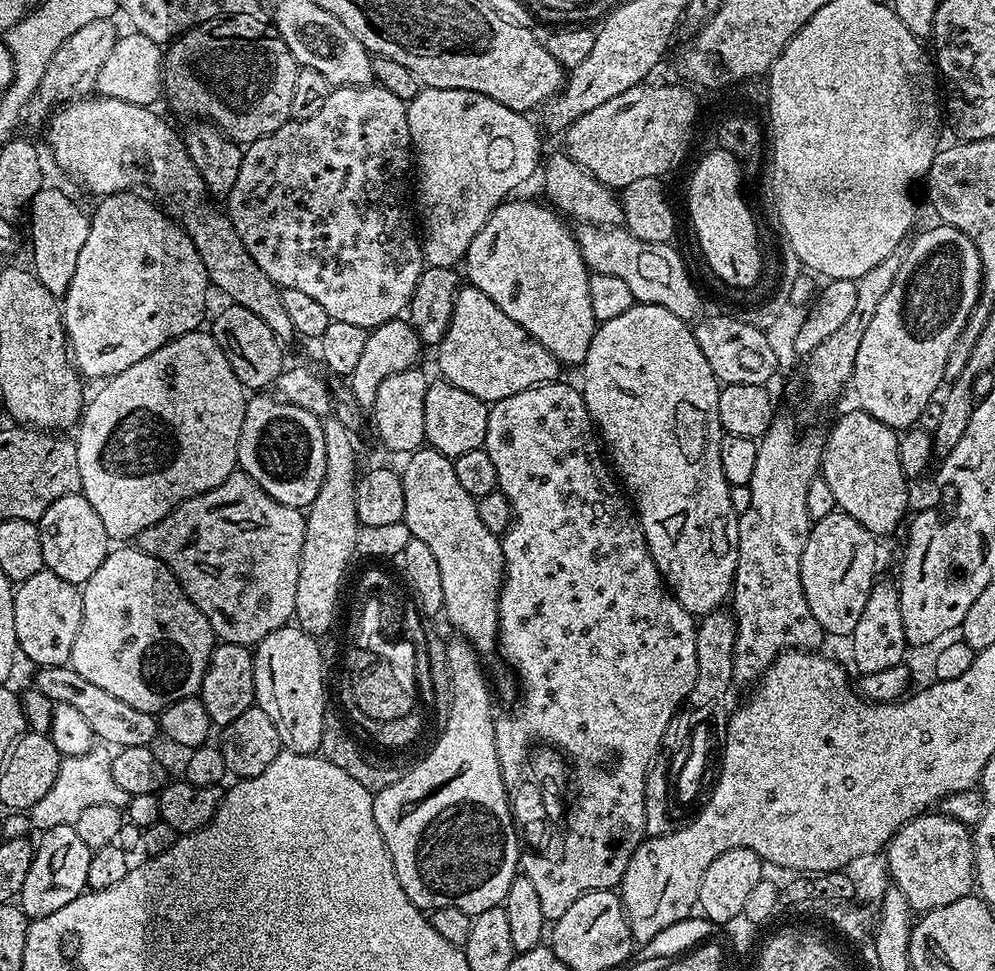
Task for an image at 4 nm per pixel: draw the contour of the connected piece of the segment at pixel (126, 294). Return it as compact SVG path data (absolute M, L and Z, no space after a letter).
M136 190L116 192L97 204L100 205L96 213L91 213L86 242L78 250L74 274L62 297L62 311L68 351L76 371L89 381L100 382L122 374L122 370L130 370L134 362L142 362L142 358L154 354L163 344L197 331L203 325L200 323L204 320L210 281L194 242L147 195Z

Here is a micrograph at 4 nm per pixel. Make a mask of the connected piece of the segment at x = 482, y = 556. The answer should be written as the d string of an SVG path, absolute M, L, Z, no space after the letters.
M422 447L411 453L402 467L402 491L406 494L406 510L402 523L412 531L434 554L438 562L438 571L442 574L442 594L444 607L442 616L445 616L459 635L467 640L477 653L496 652L500 635L500 619L498 618L498 602L500 588L504 584L504 551L500 545L501 537L490 534L486 530L482 518L478 518L477 497L466 494L466 490L458 483L458 474L454 474L453 457L443 456L438 450Z

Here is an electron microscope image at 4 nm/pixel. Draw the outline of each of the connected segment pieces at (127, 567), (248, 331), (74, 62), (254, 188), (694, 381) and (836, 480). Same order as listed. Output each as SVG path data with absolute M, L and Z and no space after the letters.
M139 546L113 547L109 551L108 557L102 562L102 566L98 566L98 570L94 570L94 574L90 574L90 578L82 585L82 591L84 594L82 598L82 630L78 630L78 638L74 638L70 666L75 672L82 674L82 678L86 678L86 682L94 682L94 686L108 691L109 694L114 694L114 698L127 702L129 706L134 706L134 710L146 710L153 714L158 714L166 706L170 706L182 698L190 698L199 693L202 678L206 674L208 663L212 657L214 633L210 622L202 614L202 610L198 610L198 606L194 606L194 602L190 602L190 598L182 590L174 573L162 561L146 554Z
M231 302L225 303L225 305L225 308L212 320L210 334L214 338L214 342L218 342L222 354L226 354L226 362L230 362L234 374L245 389L271 389L276 383L278 374L283 372L286 367L285 349L282 347L280 339L276 337L274 330L270 330L270 326L266 326L266 322L262 322L262 318L258 318L258 314L246 310L246 306L238 306Z
M112 20L90 22L90 26L82 26L82 30L70 34L70 38L66 38L66 42L58 46L54 58L50 58L50 66L46 66L46 74L42 74L40 85L28 103L27 123L43 125L57 106L83 98L95 89L98 70L102 70L110 50L114 50L118 35L118 29L114 25Z
M357 86L355 88L333 88L332 93L322 102L322 110L305 120L289 120L274 134L266 134L266 138L258 138L244 148L242 166L238 170L238 182L234 182L234 190L226 197L226 214L238 234L242 238L242 246L250 250L250 258L266 270L266 274L281 288L299 290L310 298L315 298L326 309L331 320L350 322L354 326L375 329L383 323L397 319L407 309L414 286L423 274L426 263L421 248L421 237L413 217L408 217L410 204L404 201L404 191L410 188L410 169L413 167L413 146L410 130L407 128L407 108L405 101L394 98L390 90L379 86Z
M633 303L630 310L626 310L623 314L618 314L616 318L603 321L597 327L581 371L583 371L582 376L584 378L582 391L584 401L588 407L588 413L592 423L596 425L599 439L610 457L611 467L614 469L623 491L630 497L630 503L646 538L646 546L658 566L661 578L668 585L668 591L693 618L699 618L717 611L723 605L720 603L723 600L725 603L729 599L732 590L732 579L736 577L736 567L738 566L738 522L740 518L734 510L734 506L730 506L730 485L726 482L726 474L722 474L722 457L720 455L722 429L718 418L718 394L722 384L716 379L715 374L710 369L710 364L703 357L702 350L698 347L695 331L687 321L678 318L676 314L672 314L665 307Z
M853 410L833 426L822 444L822 479L830 486L837 509L850 514L854 522L862 522L877 538L890 535L909 515L910 480L902 474L898 462L899 441L897 429L878 422L870 414Z

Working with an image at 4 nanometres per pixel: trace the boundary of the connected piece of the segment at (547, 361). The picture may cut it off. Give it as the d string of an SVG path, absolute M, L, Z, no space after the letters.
M471 286L461 287L452 303L452 317L448 319L448 329L441 338L436 352L436 364L440 367L439 375L449 384L458 386L458 390L466 390L466 394L474 394L474 398L485 402L495 402L502 398L510 398L510 394L518 394L518 390L533 388L539 384L551 384L562 371L560 361L542 346L542 342L534 339L529 332L522 330L514 318L506 318L506 314L482 290Z

